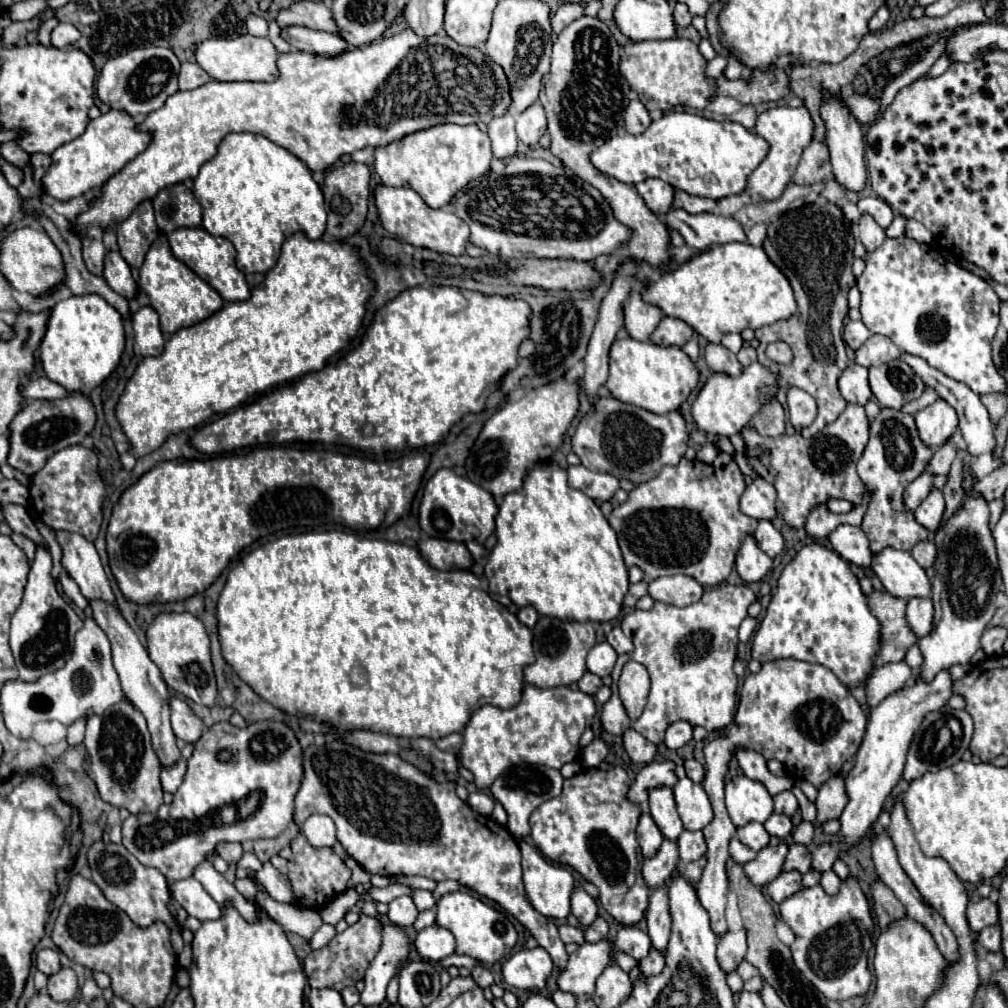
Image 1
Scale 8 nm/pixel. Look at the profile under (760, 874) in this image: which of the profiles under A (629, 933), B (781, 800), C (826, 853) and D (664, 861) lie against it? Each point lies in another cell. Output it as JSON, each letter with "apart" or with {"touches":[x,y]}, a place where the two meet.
{"A":"apart","B":"apart","C":"apart","D":"apart"}

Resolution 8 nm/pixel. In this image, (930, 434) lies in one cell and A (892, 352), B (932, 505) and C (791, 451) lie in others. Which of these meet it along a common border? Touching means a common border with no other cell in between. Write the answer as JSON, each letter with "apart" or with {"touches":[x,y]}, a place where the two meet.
{"A":"apart","B":"apart","C":"apart"}

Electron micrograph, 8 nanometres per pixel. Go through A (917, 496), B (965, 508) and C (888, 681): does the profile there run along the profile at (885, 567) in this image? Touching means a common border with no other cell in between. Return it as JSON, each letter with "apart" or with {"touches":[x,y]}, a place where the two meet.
{"A":"apart","B":{"touches":[930,587]},"C":"apart"}

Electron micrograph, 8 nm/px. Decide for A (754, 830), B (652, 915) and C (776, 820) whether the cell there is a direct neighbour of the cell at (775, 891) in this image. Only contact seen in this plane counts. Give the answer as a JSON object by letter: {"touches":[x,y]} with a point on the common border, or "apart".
{"A":"apart","B":"apart","C":"apart"}

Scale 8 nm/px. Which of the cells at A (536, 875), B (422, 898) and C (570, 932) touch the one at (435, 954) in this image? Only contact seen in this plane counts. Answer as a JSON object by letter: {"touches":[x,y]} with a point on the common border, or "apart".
{"A":"apart","B":"apart","C":"apart"}

